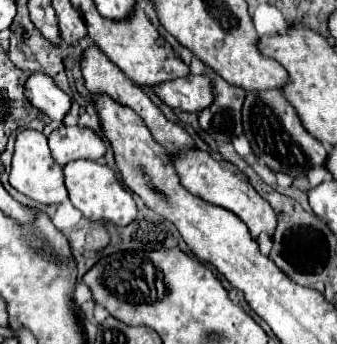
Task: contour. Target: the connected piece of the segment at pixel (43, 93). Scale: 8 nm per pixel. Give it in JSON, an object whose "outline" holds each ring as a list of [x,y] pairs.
{"outline":[[[31,74],[25,82],[25,96],[27,100],[39,108],[43,114],[49,116],[49,120],[63,124],[63,118],[71,110],[69,96],[55,86],[51,76],[47,74]]]}

